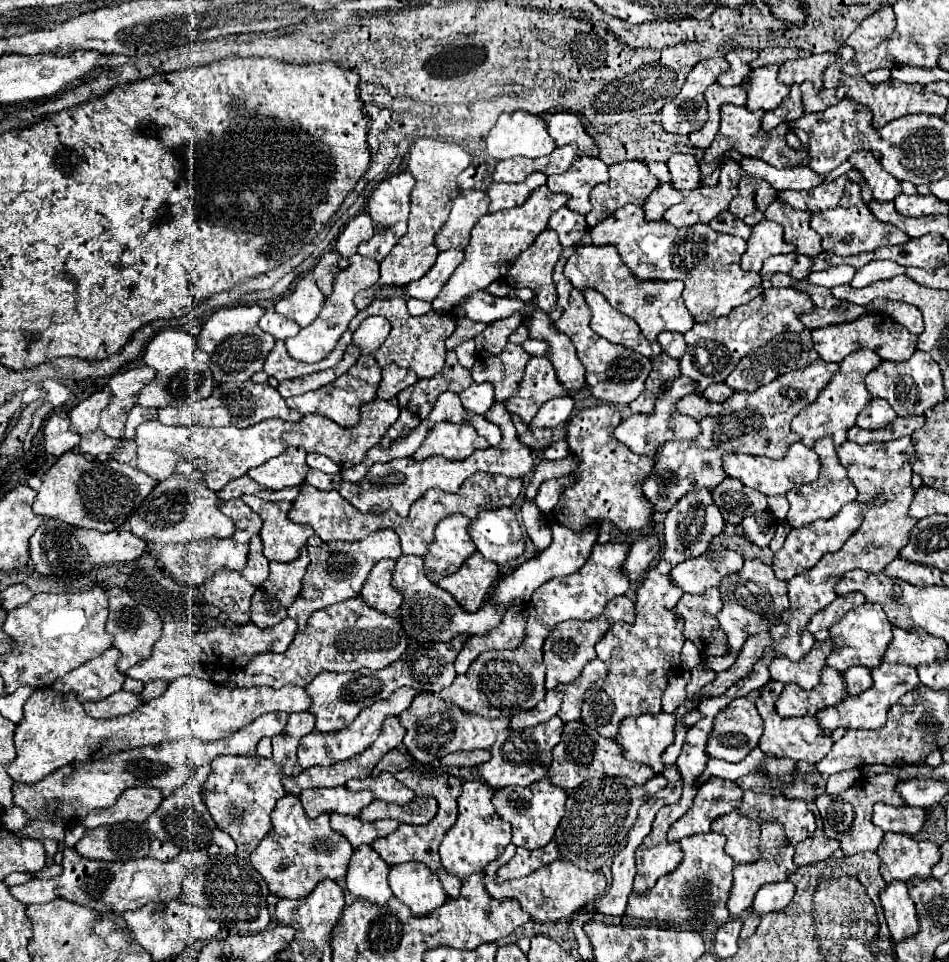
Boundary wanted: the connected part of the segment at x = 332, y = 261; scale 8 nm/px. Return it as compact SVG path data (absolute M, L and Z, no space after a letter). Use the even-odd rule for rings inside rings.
M336 250L326 252L326 254L318 260L316 268L312 270L314 282L318 284L318 288L320 288L320 292L322 292L324 296L328 296L328 294L332 292L332 282L334 282L334 278L336 278L336 274L340 272L338 260L340 260L340 254L338 254Z

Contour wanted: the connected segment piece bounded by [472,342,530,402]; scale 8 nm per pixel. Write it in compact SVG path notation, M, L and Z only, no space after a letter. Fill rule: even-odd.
M508 342L502 354L474 362L472 380L476 384L490 382L494 386L494 398L504 402L518 390L528 358L530 354L526 354L522 346Z

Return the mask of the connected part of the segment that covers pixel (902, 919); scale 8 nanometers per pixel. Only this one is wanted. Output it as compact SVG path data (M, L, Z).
M892 882L880 892L880 904L884 910L886 924L890 928L892 942L898 944L904 938L910 938L918 932L918 914L908 896L904 882Z

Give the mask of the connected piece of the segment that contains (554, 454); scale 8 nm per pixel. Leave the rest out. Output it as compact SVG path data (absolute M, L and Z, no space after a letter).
M560 438L556 442L552 442L546 450L544 450L544 458L546 460L560 460L560 458L568 458L572 454L572 450L568 448L568 440Z

